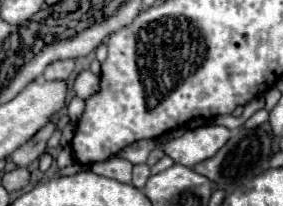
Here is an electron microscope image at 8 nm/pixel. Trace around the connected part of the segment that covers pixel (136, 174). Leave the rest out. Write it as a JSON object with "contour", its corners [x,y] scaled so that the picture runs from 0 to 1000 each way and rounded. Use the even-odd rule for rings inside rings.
{"contour":[[[505,791],[505,801],[477,801],[477,811],[470,811],[470,879],[463,879],[463,888],[498,917],[498,908],[519,888],[527,850],[534,850],[527,801],[512,801],[512,791]]]}

